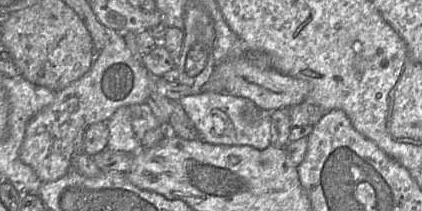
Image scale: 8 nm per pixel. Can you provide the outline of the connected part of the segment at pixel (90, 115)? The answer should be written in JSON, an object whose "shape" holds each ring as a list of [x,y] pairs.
{"shape":[[[111,32],[108,44],[96,54],[89,71],[57,92],[55,100],[30,119],[20,148],[21,161],[32,168],[41,182],[58,180],[72,169],[72,153],[80,129],[87,129],[98,122],[107,122],[121,106],[145,103],[152,91],[178,101],[182,97],[203,92],[221,93],[223,89],[220,82],[212,80],[212,77],[197,89],[181,83],[168,83],[161,77],[153,76],[132,55],[123,36]]]}

